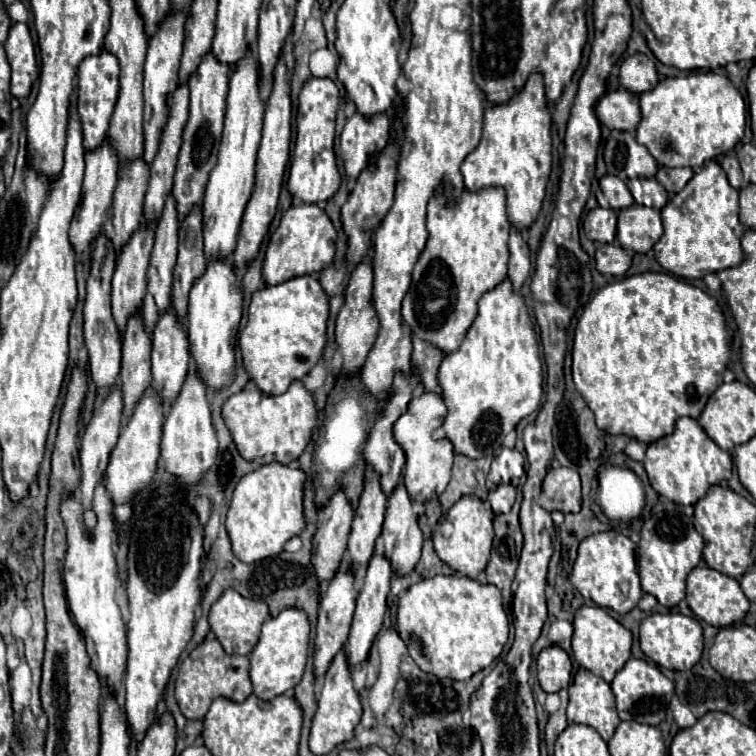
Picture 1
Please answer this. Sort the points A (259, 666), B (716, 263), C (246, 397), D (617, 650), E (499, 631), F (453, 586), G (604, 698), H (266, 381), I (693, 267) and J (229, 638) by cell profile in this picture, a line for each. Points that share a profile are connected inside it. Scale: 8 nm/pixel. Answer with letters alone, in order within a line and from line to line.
A
B I
C
D
E F
G
H
J

